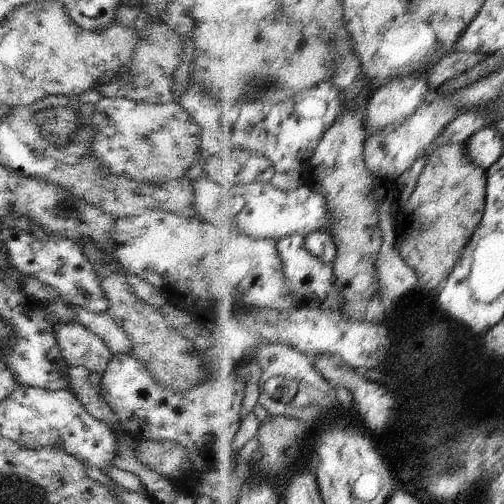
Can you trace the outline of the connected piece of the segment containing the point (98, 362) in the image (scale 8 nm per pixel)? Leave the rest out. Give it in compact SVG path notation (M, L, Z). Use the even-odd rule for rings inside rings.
M78 320L54 323L53 333L58 338L61 355L68 368L84 366L103 374L111 352L105 347L101 336Z

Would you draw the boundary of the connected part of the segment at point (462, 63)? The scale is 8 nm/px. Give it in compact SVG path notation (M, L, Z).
M458 52L450 54L447 58L440 59L440 64L428 66L427 78L430 86L435 91L438 88L445 88L445 85L452 82L459 74L464 74L469 68L486 59L490 55L483 53Z

